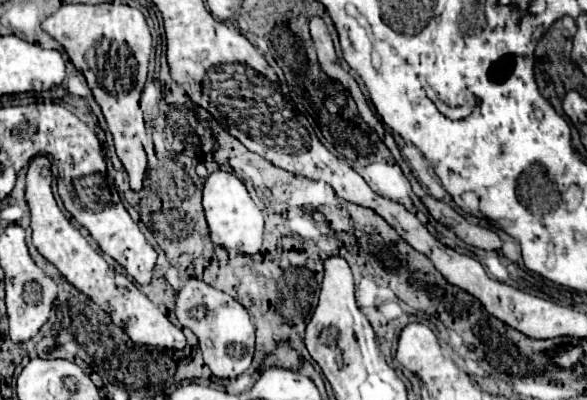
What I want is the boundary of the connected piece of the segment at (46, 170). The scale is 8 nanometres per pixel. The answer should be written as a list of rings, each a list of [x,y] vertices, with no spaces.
[[[35,156],[27,168],[27,186],[25,200],[31,210],[31,230],[33,230],[33,246],[39,250],[43,258],[47,258],[77,290],[87,294],[95,304],[99,304],[113,320],[113,324],[121,326],[125,334],[139,344],[157,346],[157,348],[185,348],[183,332],[169,322],[169,318],[123,274],[119,274],[113,266],[105,262],[101,254],[97,254],[87,240],[79,234],[77,228],[69,224],[65,214],[59,210],[53,192],[51,192],[51,164],[45,156]]]

